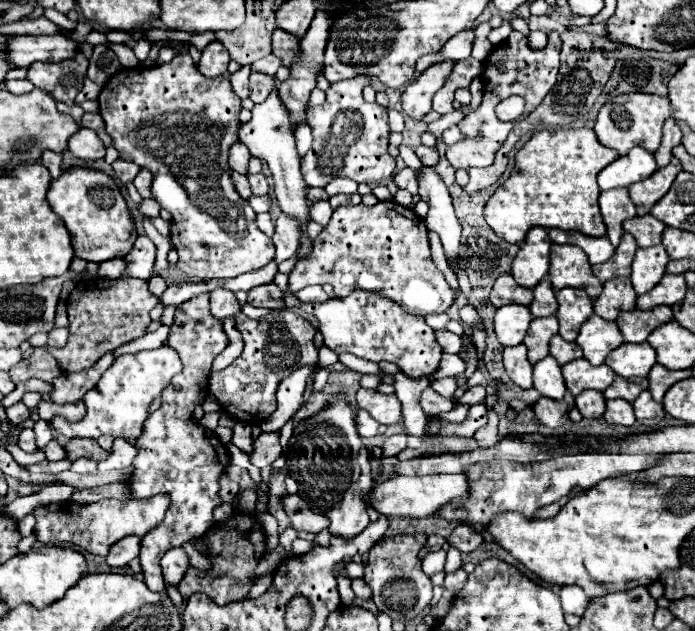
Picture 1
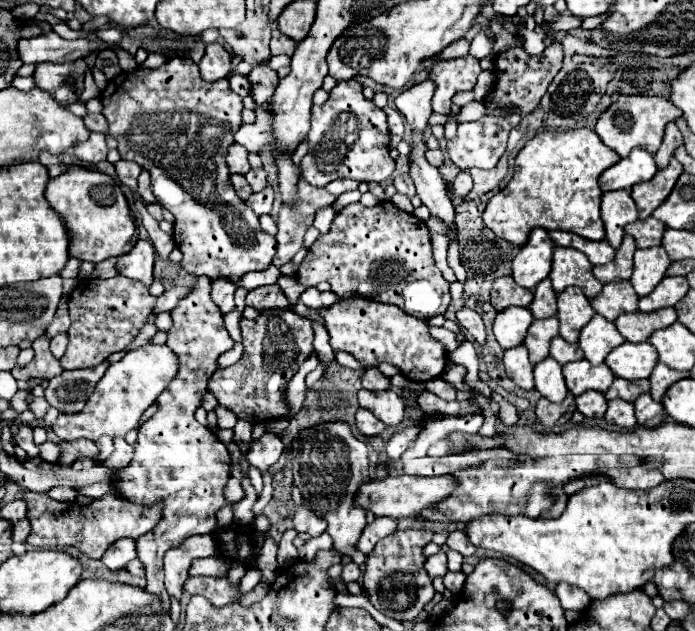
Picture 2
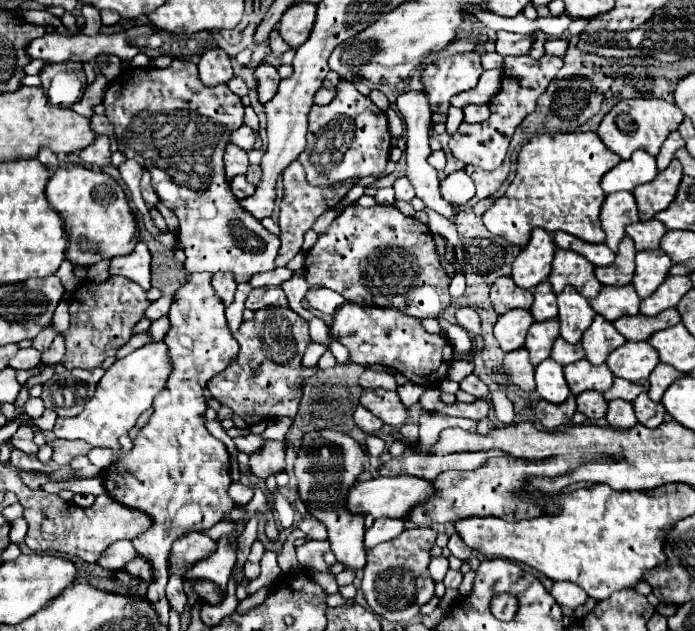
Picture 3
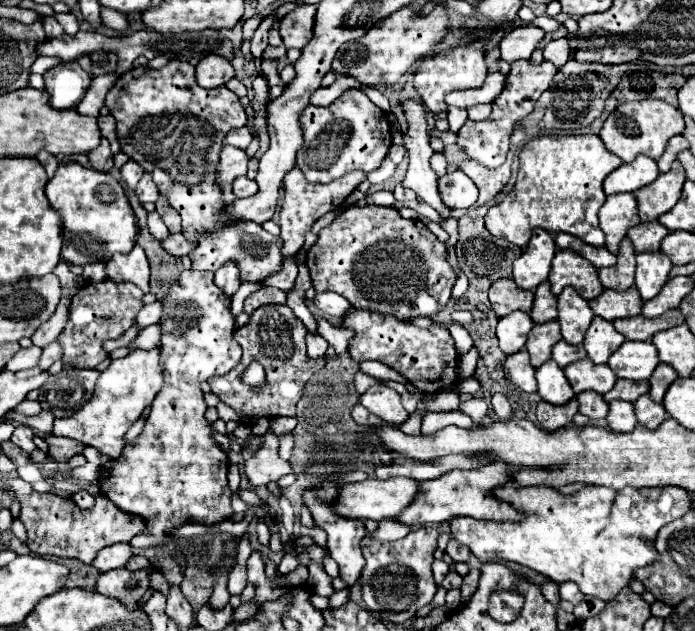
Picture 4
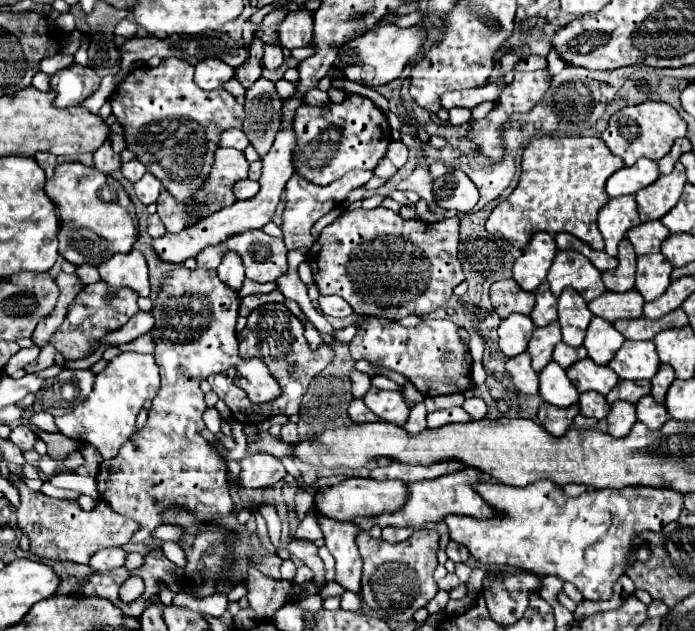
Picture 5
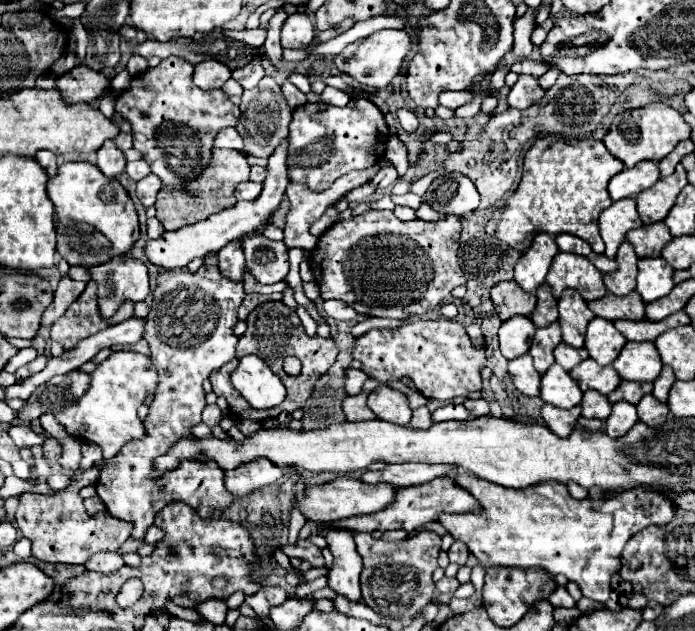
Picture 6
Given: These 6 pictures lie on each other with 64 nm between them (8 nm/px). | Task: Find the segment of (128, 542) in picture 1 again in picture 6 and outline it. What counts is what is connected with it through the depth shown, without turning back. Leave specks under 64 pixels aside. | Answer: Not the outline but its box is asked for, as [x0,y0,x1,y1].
[86,552,124,572]

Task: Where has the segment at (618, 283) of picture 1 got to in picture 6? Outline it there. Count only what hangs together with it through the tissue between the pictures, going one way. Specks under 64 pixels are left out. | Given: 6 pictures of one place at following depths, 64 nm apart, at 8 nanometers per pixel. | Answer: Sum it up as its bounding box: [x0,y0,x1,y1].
[588,290,644,322]

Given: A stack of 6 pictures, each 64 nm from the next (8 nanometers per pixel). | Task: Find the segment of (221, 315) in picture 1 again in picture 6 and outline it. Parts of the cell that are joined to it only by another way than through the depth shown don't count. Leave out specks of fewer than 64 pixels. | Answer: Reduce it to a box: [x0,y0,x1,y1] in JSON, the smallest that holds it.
[218,240,244,284]

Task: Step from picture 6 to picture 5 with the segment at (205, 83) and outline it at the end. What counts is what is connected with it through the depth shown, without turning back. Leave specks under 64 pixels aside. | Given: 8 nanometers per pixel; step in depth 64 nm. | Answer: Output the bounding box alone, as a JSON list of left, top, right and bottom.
[194,58,234,90]

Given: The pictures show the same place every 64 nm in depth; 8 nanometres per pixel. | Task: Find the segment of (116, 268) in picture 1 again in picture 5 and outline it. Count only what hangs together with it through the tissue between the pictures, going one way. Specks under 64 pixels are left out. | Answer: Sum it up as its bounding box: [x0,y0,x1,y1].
[76,264,100,284]

